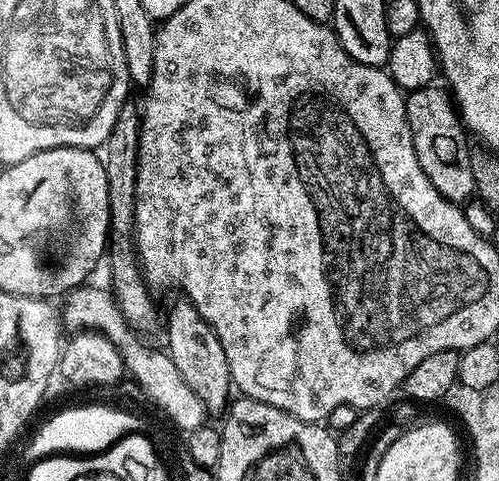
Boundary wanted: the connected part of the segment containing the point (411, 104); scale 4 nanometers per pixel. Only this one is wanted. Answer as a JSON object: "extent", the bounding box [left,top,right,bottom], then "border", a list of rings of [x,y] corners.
{"extent":[405,86,474,205],"border":[[[430,86],[420,88],[405,96],[407,122],[411,126],[415,154],[423,174],[431,178],[431,186],[443,194],[451,203],[464,205],[474,195],[473,175],[471,174],[471,148],[465,145],[467,129],[444,87]]]}

